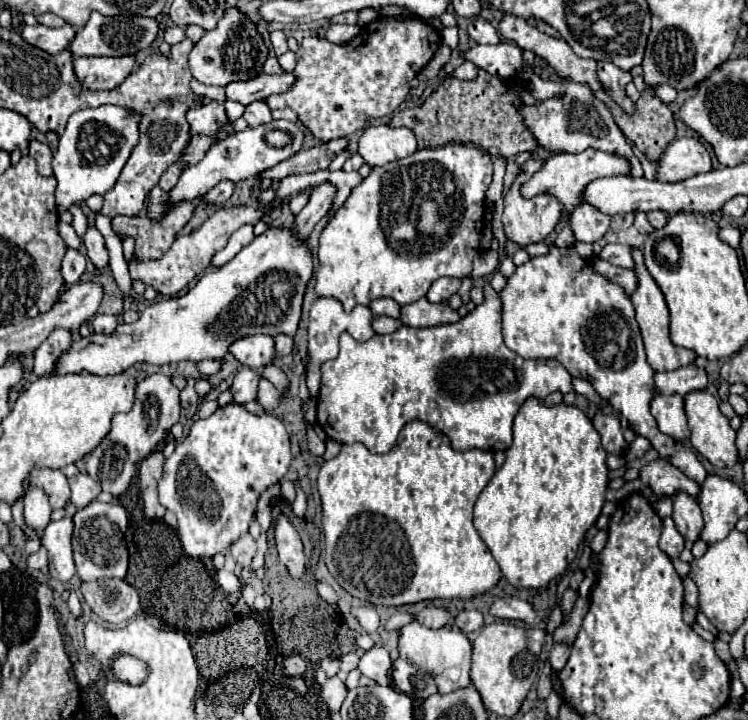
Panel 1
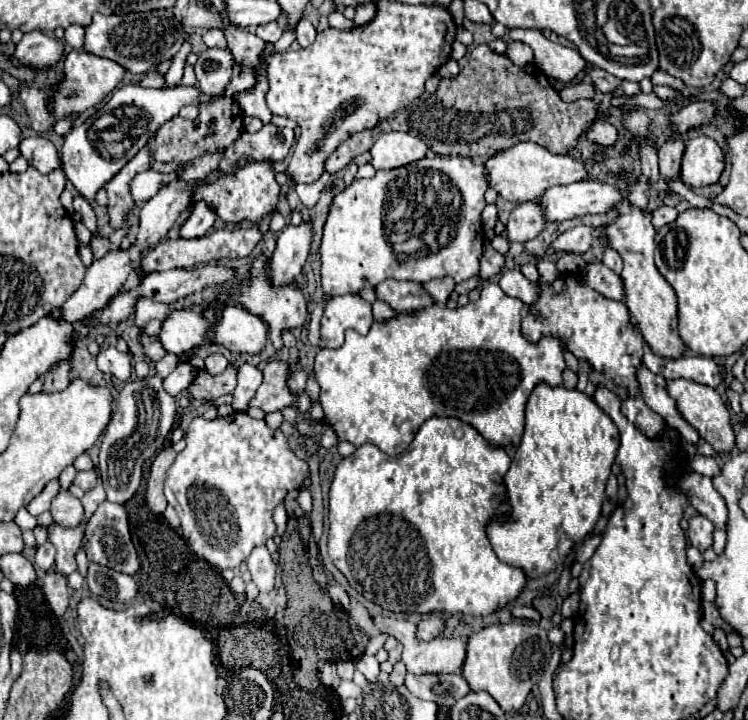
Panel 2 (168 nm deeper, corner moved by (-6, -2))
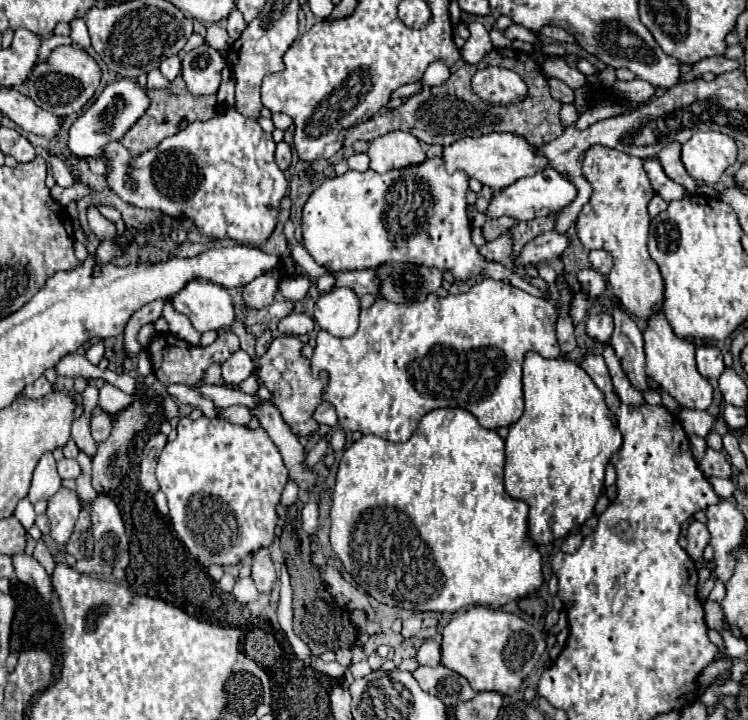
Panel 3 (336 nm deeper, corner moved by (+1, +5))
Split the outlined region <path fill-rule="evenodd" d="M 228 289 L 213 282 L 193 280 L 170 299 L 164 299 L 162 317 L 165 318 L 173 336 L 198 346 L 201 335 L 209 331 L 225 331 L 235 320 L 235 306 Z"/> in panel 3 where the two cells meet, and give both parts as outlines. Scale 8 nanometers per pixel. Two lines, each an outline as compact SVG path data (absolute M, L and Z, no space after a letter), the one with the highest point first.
M193 280L170 298L177 312L185 314L200 335L225 331L235 320L235 306L228 289L213 282Z
M164 299L162 317L167 321L170 333L173 334L173 336L179 338L179 340L188 342L188 344L198 346L201 335L199 332L195 331L191 321L189 321L189 318L187 318L185 314L181 314L181 312L177 312L177 310L175 310L170 299Z

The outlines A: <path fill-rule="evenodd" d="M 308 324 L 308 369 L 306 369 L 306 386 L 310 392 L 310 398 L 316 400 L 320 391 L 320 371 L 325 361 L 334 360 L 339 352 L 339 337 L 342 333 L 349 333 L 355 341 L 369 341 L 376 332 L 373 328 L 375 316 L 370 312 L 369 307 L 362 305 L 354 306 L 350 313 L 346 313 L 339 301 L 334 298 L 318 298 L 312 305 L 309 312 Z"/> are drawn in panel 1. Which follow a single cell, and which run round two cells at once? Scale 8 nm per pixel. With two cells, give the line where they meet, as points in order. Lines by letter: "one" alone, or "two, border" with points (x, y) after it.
A: one

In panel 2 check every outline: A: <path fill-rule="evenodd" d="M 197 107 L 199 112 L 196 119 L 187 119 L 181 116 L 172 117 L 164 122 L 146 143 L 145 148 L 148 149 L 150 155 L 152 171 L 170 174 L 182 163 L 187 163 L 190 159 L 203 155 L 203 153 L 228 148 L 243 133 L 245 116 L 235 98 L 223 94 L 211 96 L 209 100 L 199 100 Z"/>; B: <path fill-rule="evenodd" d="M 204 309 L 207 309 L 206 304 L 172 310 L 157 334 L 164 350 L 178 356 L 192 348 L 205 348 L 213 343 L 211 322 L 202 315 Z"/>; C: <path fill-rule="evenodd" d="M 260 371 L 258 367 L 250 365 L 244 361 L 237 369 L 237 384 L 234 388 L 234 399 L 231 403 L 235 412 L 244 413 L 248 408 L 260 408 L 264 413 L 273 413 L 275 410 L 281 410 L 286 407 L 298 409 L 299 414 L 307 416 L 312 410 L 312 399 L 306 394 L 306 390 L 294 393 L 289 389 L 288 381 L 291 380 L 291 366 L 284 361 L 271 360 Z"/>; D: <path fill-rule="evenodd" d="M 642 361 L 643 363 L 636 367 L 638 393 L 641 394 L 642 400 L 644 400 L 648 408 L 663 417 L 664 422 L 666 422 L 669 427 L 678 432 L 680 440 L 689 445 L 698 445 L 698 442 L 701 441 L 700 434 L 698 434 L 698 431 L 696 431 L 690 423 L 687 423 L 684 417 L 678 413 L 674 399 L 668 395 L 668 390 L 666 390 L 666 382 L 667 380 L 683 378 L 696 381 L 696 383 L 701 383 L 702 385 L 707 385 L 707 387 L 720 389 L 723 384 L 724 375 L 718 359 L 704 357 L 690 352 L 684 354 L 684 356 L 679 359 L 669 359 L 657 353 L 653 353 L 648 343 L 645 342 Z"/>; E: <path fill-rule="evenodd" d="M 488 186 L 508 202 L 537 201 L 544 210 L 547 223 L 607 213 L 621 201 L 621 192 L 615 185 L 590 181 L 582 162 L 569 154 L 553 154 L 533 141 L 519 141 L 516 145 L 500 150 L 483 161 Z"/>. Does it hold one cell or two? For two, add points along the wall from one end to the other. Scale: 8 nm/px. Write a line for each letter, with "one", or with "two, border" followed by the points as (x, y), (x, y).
A: one
B: one
C: two, border (262, 371), (262, 380), (247, 403), (249, 407)
D: two, border (643, 361), (649, 370), (660, 374), (666, 380)
E: two, border (586, 178), (550, 186), (537, 200)

